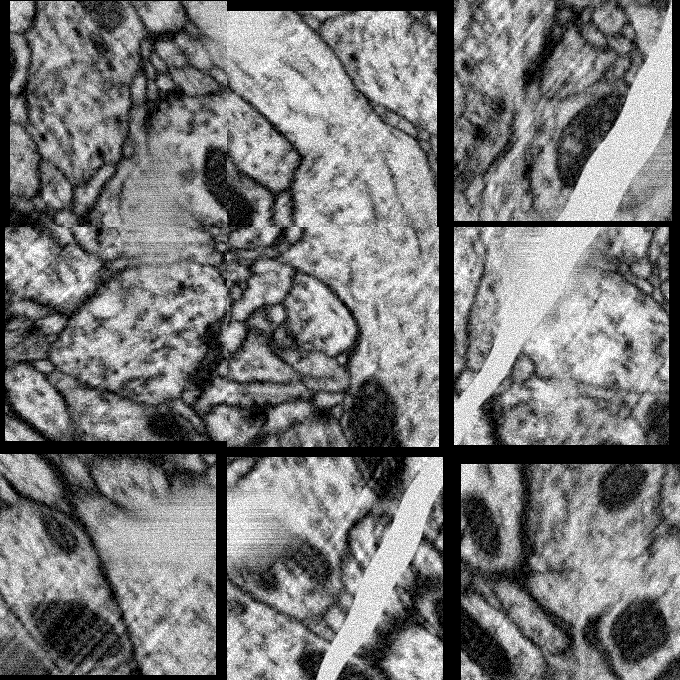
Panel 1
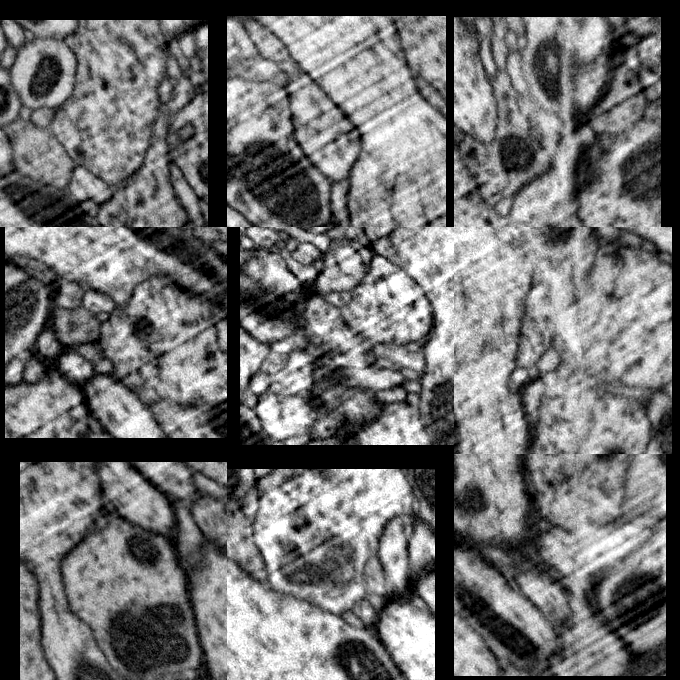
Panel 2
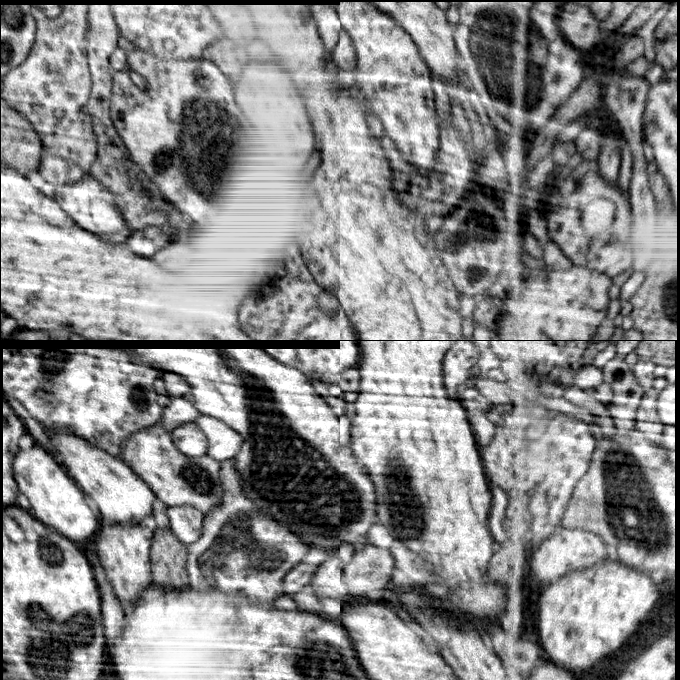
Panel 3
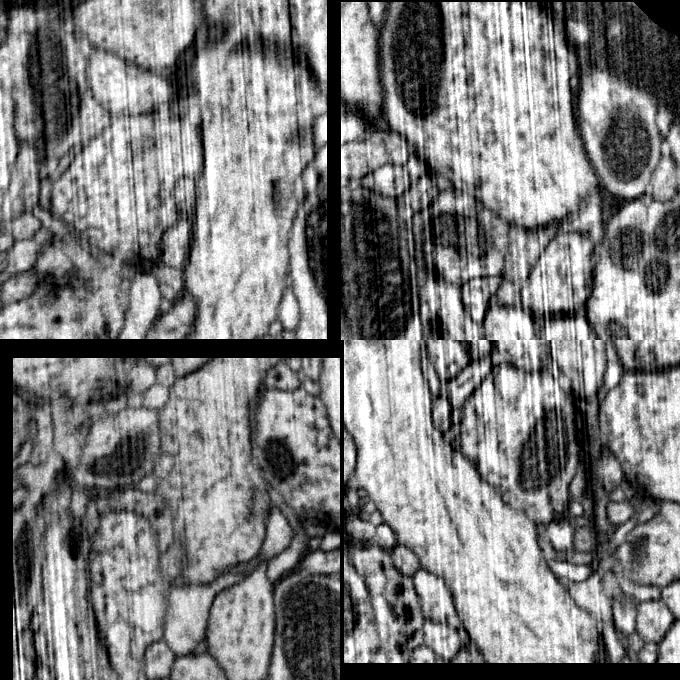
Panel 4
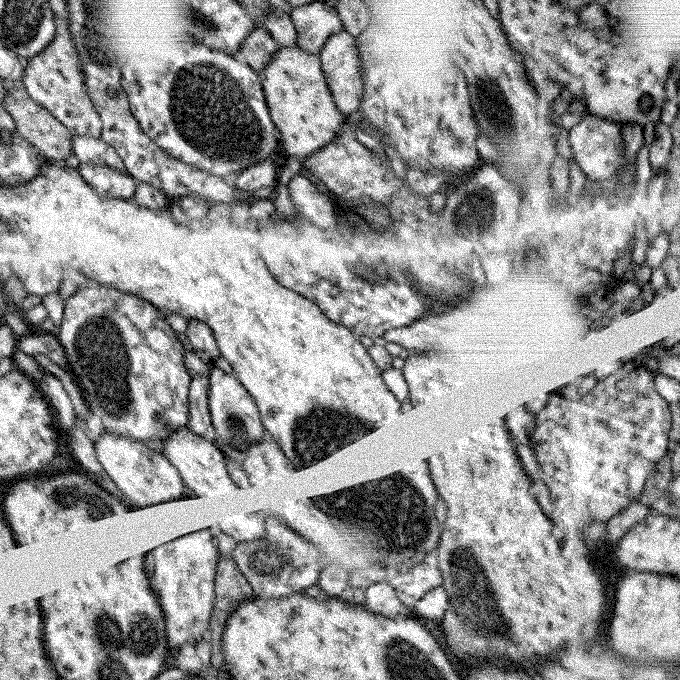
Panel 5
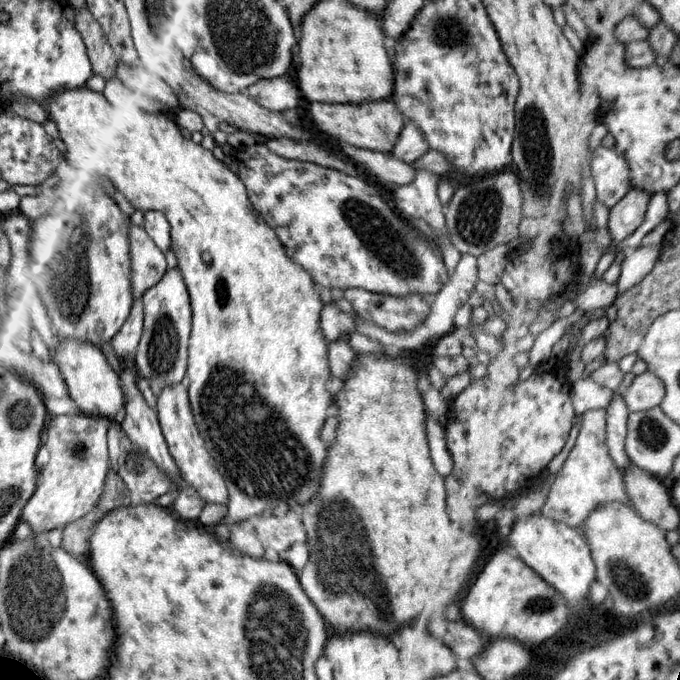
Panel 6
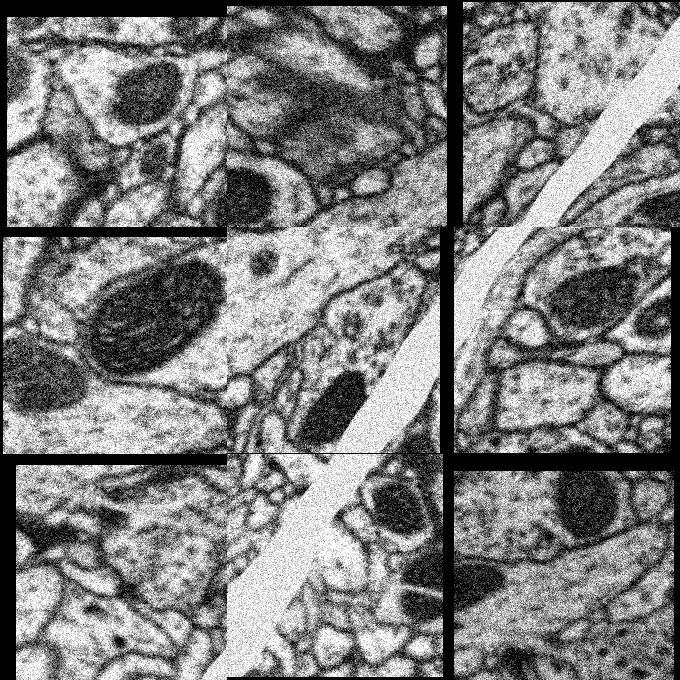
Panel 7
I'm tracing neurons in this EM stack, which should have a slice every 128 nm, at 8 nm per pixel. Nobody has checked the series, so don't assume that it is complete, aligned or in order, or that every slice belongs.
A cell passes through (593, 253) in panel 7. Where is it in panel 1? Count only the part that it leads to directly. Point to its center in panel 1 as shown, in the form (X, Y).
(201, 151)

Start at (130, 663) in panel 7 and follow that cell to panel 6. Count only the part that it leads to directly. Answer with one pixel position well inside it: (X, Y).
(618, 414)

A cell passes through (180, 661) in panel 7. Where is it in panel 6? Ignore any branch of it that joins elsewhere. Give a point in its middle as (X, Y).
(586, 395)

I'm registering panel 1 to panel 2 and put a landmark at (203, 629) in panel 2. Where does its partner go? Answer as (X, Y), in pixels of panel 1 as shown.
(136, 634)

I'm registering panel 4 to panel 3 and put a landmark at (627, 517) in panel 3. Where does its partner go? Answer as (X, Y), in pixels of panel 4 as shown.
(64, 102)

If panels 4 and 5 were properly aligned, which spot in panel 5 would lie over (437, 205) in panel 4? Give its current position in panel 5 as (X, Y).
(325, 564)

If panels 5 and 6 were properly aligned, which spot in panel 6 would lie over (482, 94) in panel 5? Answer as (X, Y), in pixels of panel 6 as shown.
(530, 98)

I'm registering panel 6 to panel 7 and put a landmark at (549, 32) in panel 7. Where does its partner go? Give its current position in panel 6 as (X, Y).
(0, 96)

